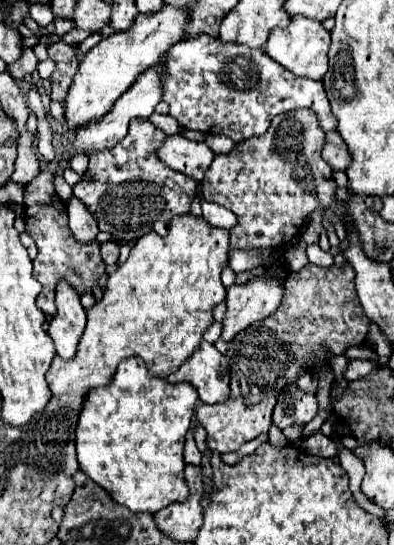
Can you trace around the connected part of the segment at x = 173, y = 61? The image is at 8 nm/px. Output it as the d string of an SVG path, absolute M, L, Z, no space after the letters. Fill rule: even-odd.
M206 33L178 41L166 53L160 81L162 101L168 103L170 115L184 129L226 135L240 143L254 135L264 135L276 115L308 107L318 113L324 131L336 131L338 121L334 121L334 115L330 113L322 81L292 75L288 69L274 63L262 49L226 45Z

